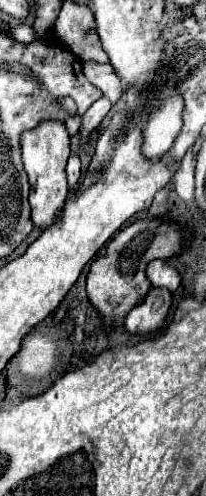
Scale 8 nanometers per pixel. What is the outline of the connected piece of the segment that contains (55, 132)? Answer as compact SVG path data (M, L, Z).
M43 120L37 128L21 134L21 156L31 184L29 204L31 204L31 220L35 228L51 226L55 222L53 218L57 216L57 212L63 208L63 202L67 200L69 186L65 178L65 164L71 154L69 144L71 138L67 134L67 128L59 120Z

